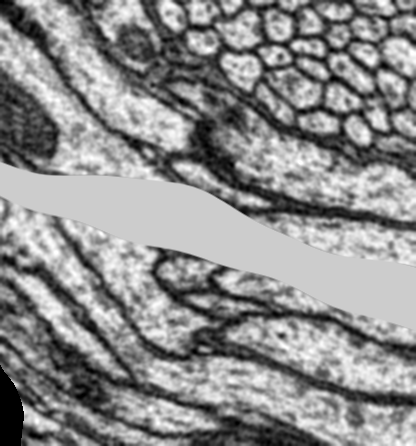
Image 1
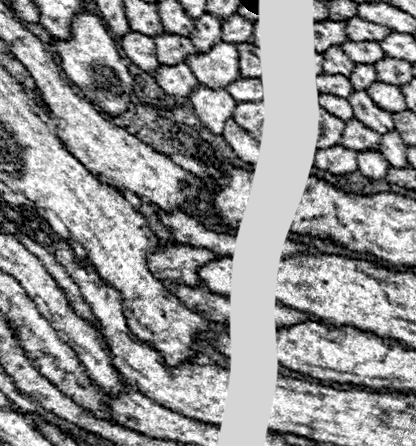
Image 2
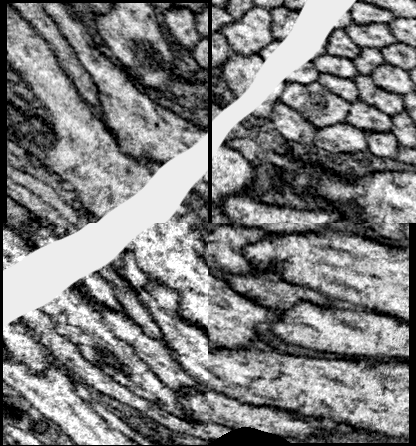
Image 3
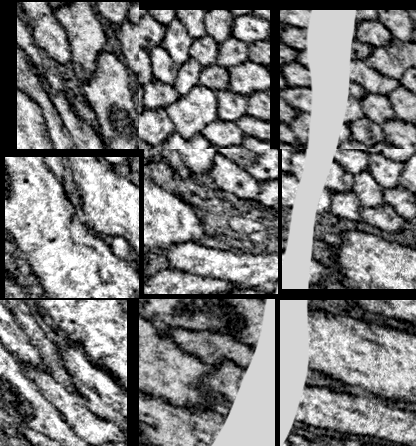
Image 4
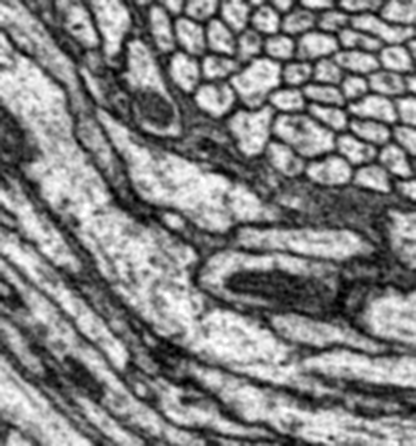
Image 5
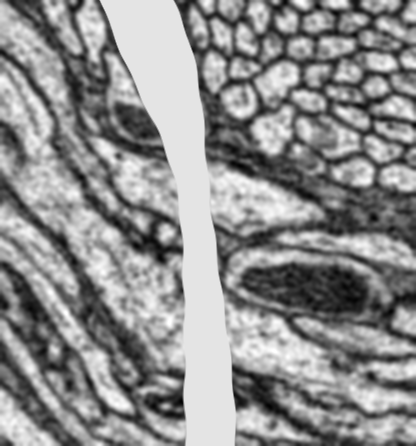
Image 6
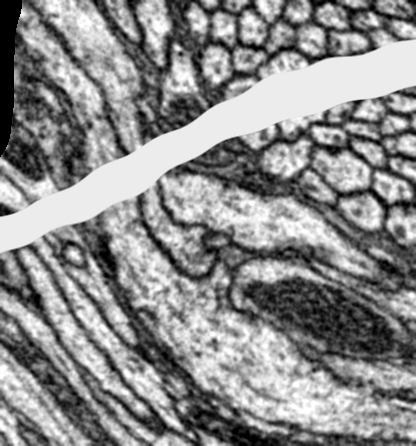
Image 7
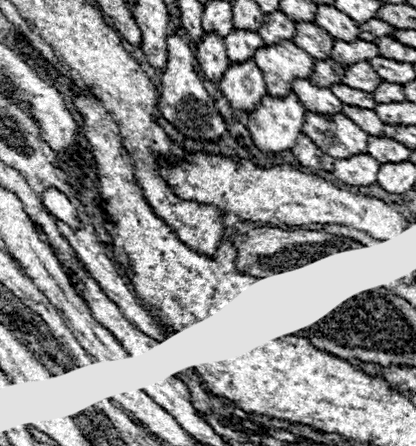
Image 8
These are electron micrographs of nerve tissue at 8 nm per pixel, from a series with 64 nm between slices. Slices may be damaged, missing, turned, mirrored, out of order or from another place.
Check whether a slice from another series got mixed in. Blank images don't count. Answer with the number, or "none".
none

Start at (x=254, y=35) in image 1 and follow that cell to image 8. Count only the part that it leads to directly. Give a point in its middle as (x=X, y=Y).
(x=278, y=65)

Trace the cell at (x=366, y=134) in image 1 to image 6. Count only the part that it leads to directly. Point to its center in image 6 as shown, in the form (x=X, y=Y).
(x=403, y=180)

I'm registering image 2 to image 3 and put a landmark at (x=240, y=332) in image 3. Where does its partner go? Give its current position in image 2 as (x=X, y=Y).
(x=202, y=351)

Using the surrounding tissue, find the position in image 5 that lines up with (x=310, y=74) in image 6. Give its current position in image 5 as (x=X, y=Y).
(x=294, y=77)

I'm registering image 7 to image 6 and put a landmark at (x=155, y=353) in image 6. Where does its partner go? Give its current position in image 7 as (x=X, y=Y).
(x=195, y=365)

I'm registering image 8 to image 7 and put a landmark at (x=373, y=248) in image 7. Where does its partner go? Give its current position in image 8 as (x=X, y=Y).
(x=362, y=195)

